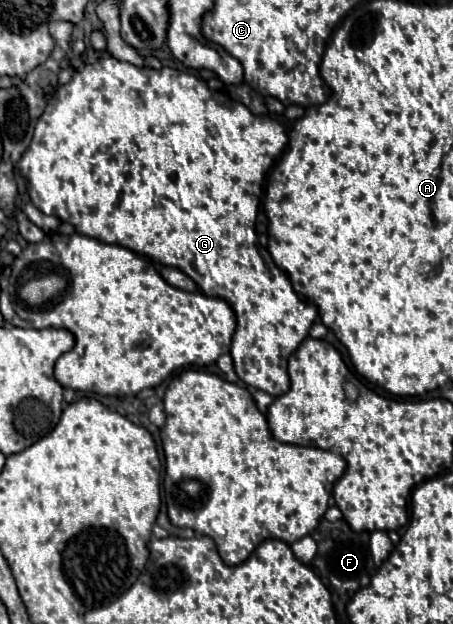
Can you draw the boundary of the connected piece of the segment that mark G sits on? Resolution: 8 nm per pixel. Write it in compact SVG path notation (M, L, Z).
M108 57L108 59L98 59L94 65L86 65L82 71L78 71L72 77L70 83L62 85L56 91L54 99L46 105L46 109L36 125L34 139L32 139L28 151L18 161L18 169L28 179L30 199L42 213L58 215L62 221L72 223L76 227L76 231L82 235L102 239L104 243L118 243L122 247L128 247L134 253L150 257L152 261L176 267L176 269L184 271L194 283L198 283L198 287L204 291L204 295L220 297L220 299L228 301L236 313L236 323L238 323L236 333L232 337L232 349L230 349L236 375L250 387L266 391L272 397L278 397L278 395L284 395L286 391L290 391L290 379L286 375L286 359L298 349L298 343L302 343L302 339L308 337L310 327L312 327L314 319L318 317L318 309L314 305L308 305L294 293L286 273L282 273L278 267L274 267L274 269L268 267L258 251L258 235L256 235L254 223L256 223L256 215L258 215L258 207L260 207L260 199L262 199L262 191L264 191L262 185L264 185L264 179L266 179L270 167L274 165L278 153L282 155L286 143L288 143L288 135L274 117L254 115L248 107L230 99L222 91L212 91L204 79L198 79L194 75L188 75L184 71L170 69L170 67L164 67L158 71L148 69L148 67L138 69L132 63L122 63L122 61L116 61L114 57Z

